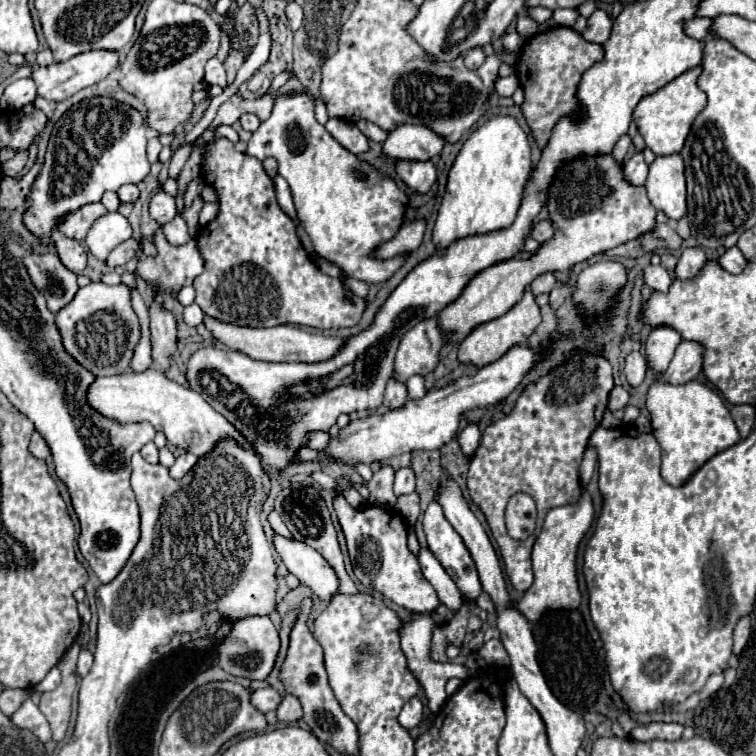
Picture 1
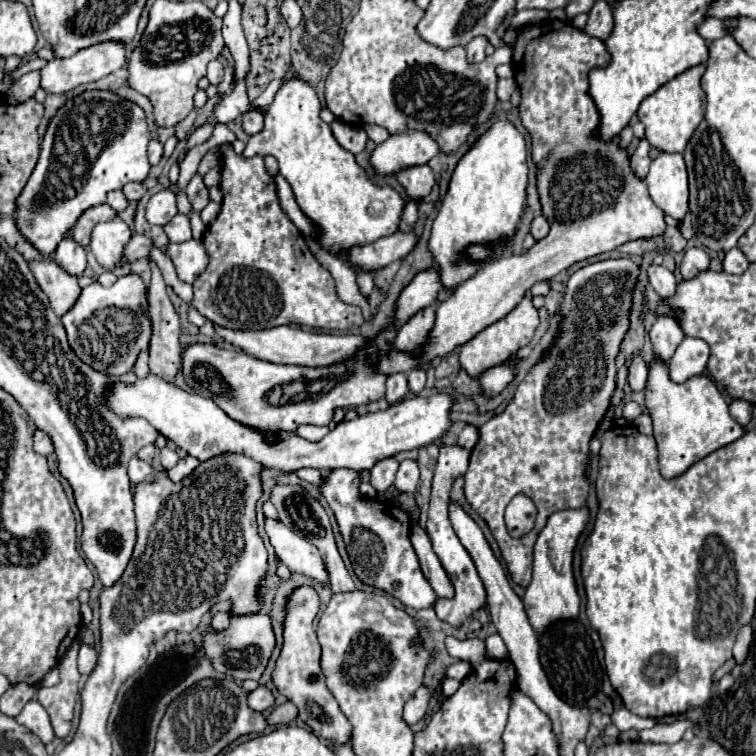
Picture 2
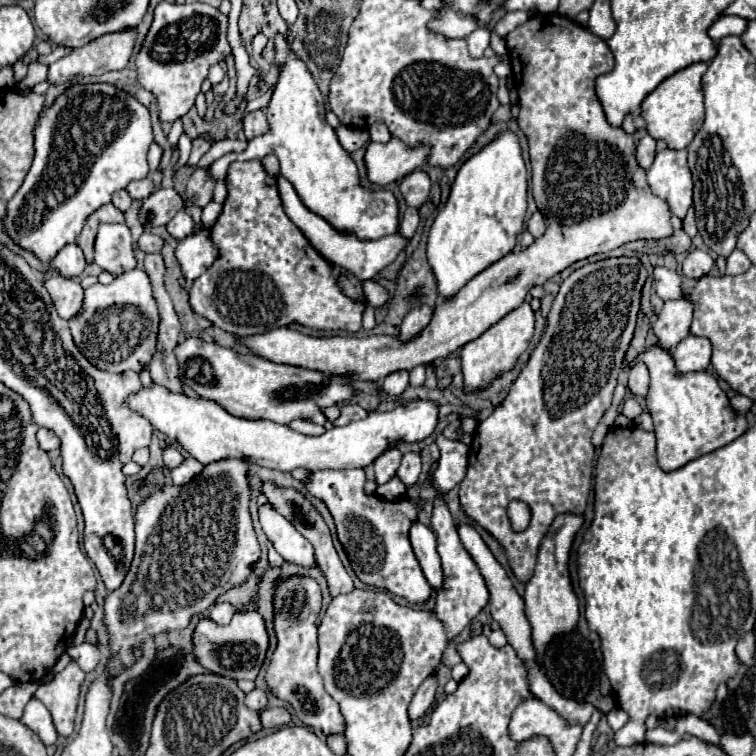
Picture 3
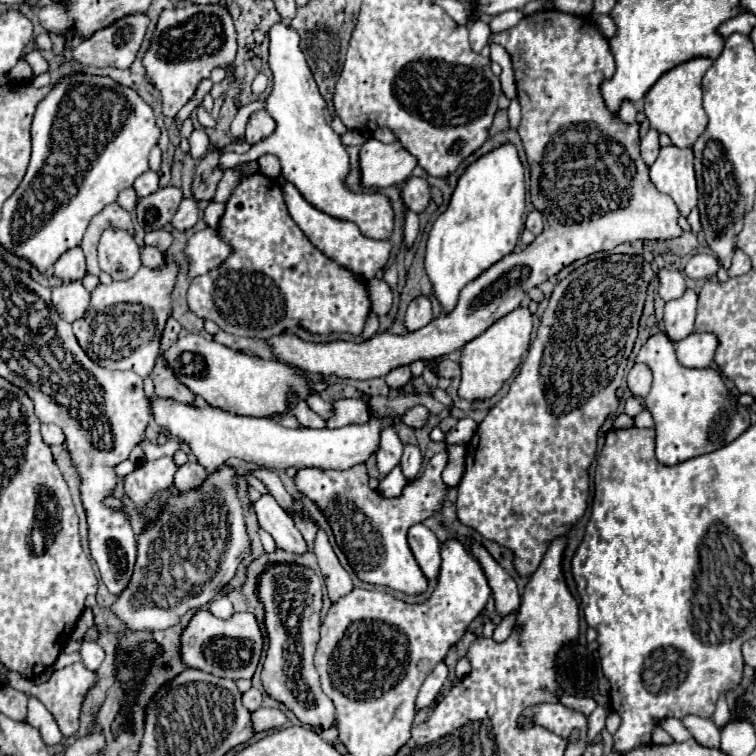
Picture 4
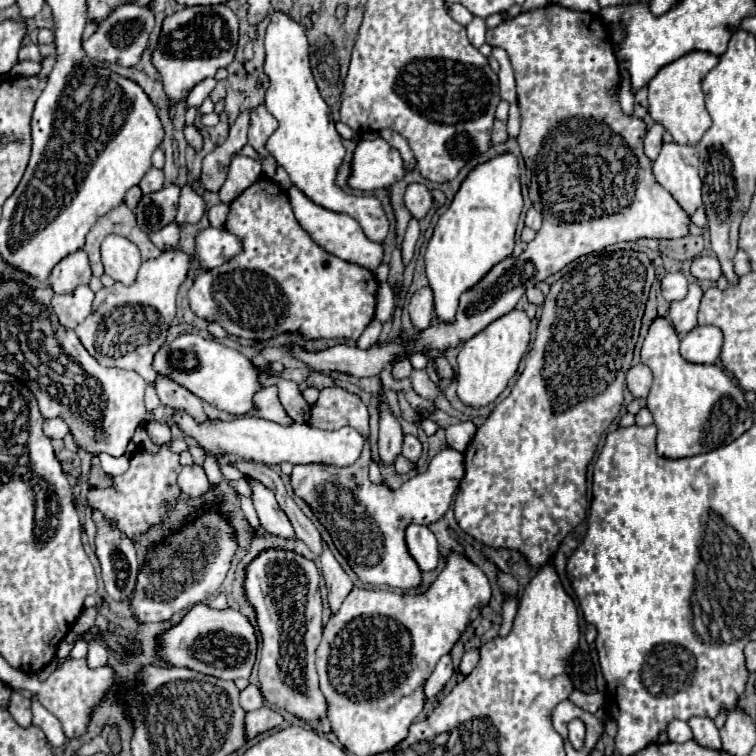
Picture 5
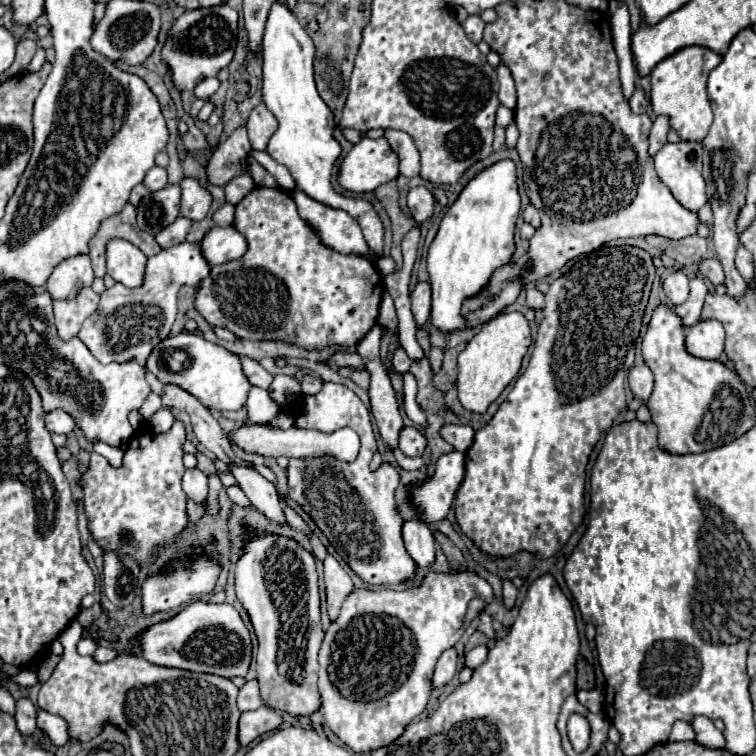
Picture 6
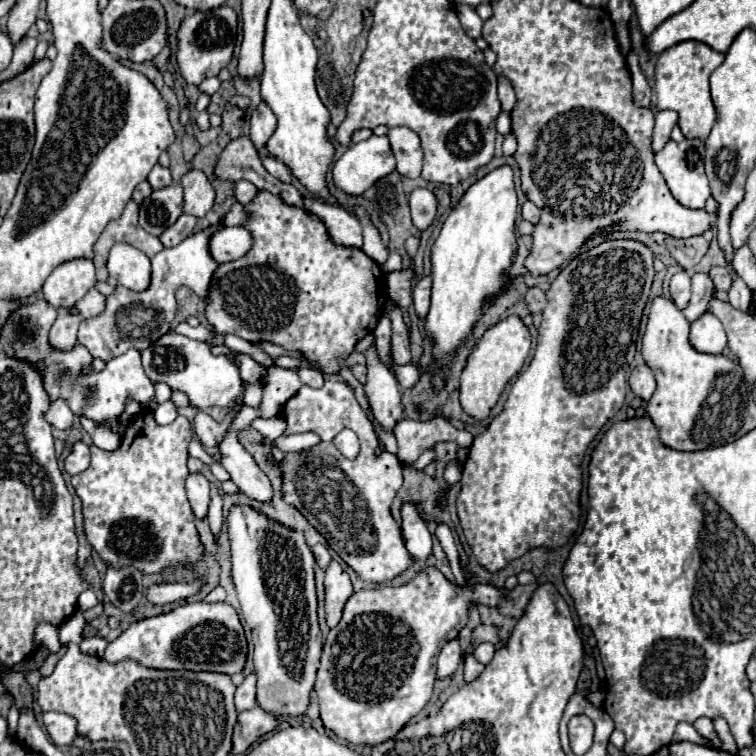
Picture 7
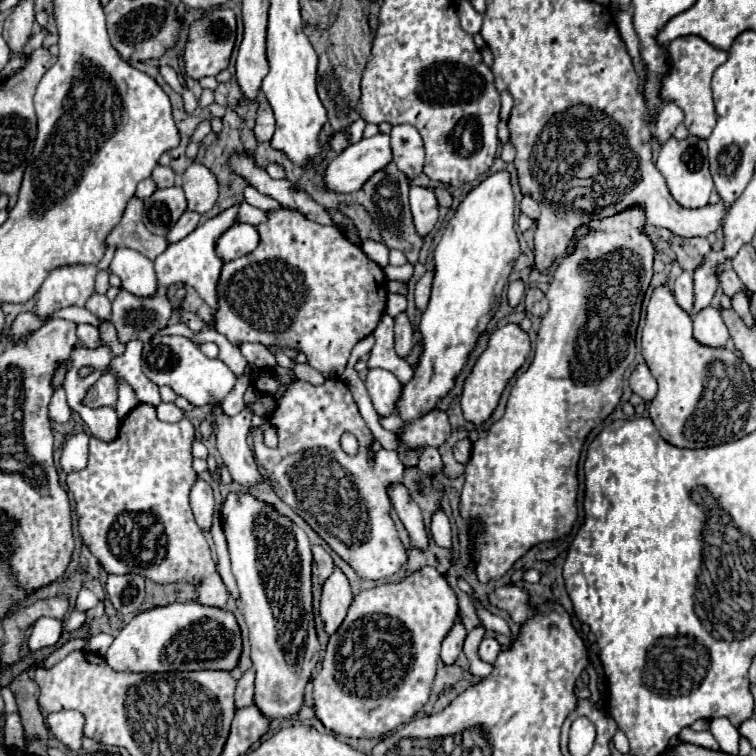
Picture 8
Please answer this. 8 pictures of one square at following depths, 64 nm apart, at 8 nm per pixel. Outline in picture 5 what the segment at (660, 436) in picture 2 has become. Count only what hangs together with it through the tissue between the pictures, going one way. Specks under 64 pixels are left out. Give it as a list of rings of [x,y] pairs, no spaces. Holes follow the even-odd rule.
[[[656,316],[642,344],[642,362],[652,370],[654,384],[646,406],[658,428],[658,452],[664,458],[686,458],[716,450],[742,436],[752,424],[744,390],[716,364],[692,364],[680,354],[680,334],[668,316]]]

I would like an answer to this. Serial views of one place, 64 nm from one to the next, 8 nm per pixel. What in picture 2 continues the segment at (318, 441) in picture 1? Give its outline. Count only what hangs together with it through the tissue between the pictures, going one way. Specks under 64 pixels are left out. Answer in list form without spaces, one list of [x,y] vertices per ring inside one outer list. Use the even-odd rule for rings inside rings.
[[[300,424],[296,432],[306,440],[322,440],[328,434],[328,428],[320,428],[320,426],[312,426],[312,424]]]

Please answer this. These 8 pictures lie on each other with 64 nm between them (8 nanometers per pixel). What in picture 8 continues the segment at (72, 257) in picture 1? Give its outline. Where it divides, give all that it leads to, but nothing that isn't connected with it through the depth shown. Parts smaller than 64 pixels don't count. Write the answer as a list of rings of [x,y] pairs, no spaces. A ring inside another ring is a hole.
[[[68,266],[56,268],[38,290],[36,300],[36,316],[40,320],[50,318],[56,310],[68,306],[84,308],[86,300],[94,294],[94,278],[98,266]]]

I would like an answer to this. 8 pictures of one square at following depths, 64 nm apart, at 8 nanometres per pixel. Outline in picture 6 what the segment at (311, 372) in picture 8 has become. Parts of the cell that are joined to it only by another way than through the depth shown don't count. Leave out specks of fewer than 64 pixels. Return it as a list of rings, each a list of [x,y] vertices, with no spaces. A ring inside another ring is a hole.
[[[304,374],[304,376],[302,376],[302,394],[304,394],[304,392],[316,394],[320,388],[322,388],[322,380],[320,380],[320,378],[314,378],[314,376],[310,376],[310,374]]]

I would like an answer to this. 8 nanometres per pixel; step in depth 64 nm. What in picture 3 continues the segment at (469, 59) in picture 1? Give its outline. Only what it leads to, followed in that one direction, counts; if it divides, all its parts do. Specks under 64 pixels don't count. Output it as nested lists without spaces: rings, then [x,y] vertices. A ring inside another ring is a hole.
[[[476,28],[476,30],[466,38],[466,42],[468,42],[470,54],[476,56],[476,58],[480,58],[482,52],[488,48],[488,42],[490,42],[490,30],[488,30],[488,28]]]

